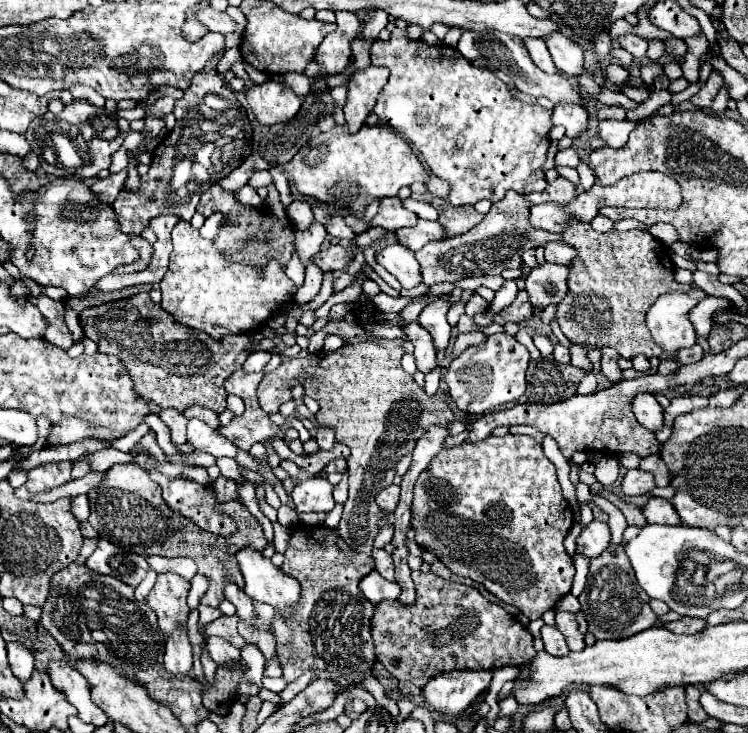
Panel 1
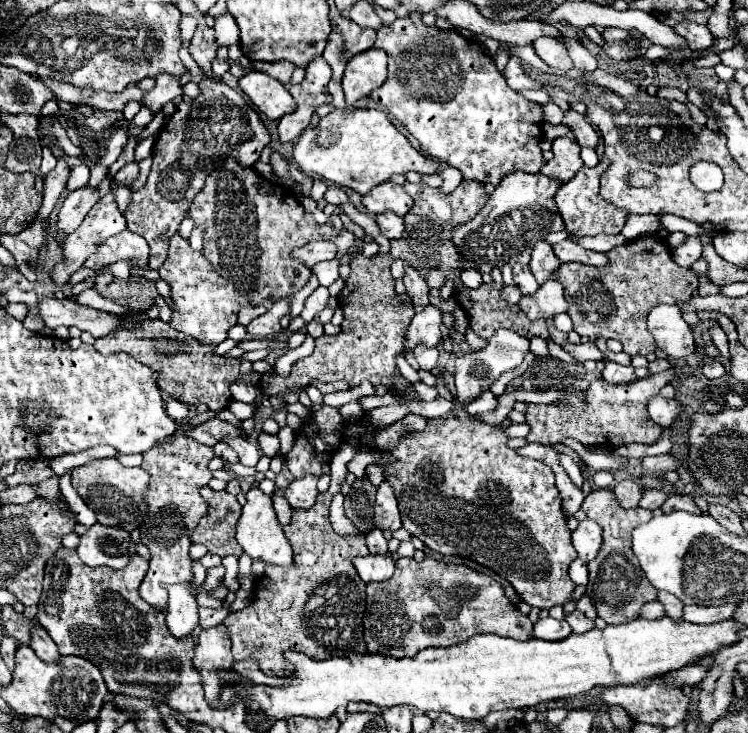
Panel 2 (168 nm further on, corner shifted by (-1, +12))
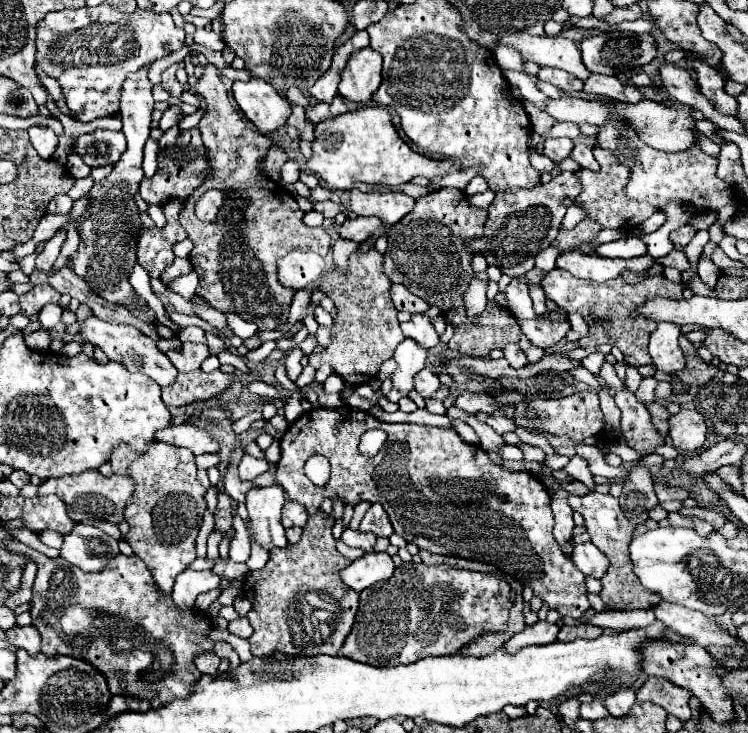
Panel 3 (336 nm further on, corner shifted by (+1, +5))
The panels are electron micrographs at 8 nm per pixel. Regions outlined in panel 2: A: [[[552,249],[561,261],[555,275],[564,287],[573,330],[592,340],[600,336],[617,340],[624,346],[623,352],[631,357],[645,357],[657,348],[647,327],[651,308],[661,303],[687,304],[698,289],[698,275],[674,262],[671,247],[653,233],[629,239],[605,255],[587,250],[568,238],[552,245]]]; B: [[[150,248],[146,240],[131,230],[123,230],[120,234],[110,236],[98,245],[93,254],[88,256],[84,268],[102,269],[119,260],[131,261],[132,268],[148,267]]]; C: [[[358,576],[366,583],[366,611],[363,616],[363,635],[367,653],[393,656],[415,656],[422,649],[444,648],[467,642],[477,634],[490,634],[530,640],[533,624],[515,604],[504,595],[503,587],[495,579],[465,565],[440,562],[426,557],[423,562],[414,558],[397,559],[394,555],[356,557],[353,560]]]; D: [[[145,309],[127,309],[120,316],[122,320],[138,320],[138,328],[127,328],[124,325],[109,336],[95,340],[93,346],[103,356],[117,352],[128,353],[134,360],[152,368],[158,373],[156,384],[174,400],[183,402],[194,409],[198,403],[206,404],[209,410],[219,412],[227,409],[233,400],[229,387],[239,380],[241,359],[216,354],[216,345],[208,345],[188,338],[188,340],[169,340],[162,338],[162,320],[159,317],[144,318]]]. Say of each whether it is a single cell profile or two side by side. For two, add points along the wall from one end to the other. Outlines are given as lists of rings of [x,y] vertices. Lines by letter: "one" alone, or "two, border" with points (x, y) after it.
A: two, border (605, 254), (608, 261), (600, 266), (577, 261), (561, 263)
B: one
C: two, border (396, 558), (394, 560), (393, 573), (388, 579), (373, 581), (367, 585)
D: one

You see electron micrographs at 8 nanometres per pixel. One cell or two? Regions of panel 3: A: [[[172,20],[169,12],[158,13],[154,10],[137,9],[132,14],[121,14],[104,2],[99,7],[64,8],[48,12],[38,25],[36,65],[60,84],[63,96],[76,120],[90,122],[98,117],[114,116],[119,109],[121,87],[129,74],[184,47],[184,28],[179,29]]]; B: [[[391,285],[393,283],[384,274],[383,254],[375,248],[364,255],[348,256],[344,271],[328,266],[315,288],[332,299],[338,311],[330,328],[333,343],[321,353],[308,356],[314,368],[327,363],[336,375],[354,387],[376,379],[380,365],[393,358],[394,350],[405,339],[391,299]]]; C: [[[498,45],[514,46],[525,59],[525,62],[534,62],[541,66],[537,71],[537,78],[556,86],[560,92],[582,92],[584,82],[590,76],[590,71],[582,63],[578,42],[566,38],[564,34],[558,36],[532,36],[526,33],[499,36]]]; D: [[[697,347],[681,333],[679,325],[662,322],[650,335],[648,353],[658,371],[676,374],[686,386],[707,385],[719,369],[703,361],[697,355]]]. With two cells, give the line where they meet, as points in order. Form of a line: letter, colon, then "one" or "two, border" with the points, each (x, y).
A: one
B: one
C: two, border (541, 66), (545, 65), (565, 70), (583, 82)
D: two, border (681, 333), (678, 338), (678, 344), (685, 359), (685, 365), (674, 373)

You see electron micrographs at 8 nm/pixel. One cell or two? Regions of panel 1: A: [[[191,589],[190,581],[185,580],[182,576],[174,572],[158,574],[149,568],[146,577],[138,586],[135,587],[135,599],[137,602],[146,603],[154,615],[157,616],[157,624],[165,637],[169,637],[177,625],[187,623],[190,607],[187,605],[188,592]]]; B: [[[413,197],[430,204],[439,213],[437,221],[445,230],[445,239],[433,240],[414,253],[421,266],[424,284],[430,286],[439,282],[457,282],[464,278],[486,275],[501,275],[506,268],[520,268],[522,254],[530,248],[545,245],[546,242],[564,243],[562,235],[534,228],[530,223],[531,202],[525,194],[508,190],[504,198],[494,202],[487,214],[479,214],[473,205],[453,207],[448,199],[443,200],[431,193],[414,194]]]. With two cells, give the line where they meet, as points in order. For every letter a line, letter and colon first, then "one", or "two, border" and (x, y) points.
A: two, border (158, 574), (152, 588), (144, 598), (145, 602)
B: two, border (484, 215), (465, 233), (446, 237)

